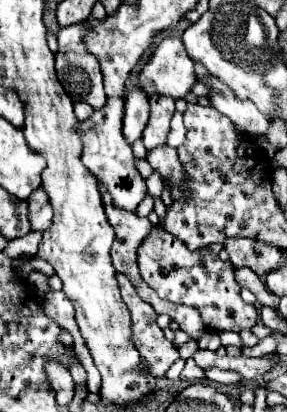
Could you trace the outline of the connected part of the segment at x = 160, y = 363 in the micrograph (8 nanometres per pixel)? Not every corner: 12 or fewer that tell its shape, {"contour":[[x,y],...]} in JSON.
{"contour":[[124,277],[132,341],[154,377],[180,357],[156,323],[156,311]]}

